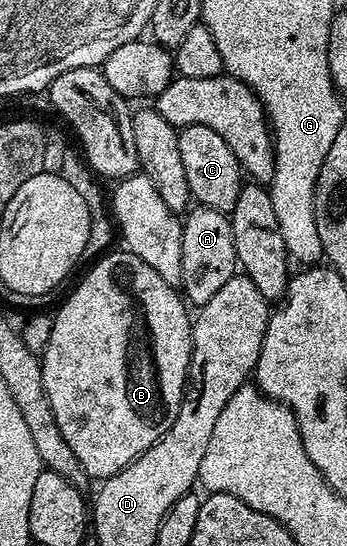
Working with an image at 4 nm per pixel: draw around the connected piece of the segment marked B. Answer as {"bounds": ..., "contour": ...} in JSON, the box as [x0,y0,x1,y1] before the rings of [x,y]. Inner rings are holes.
{"bounds":[40,250,192,482],"contour":[[[128,250],[114,251],[107,251],[95,263],[99,264],[75,286],[74,293],[63,302],[62,309],[53,313],[52,338],[48,340],[48,346],[40,357],[44,390],[48,394],[48,402],[52,402],[52,414],[56,414],[56,426],[60,426],[60,434],[64,434],[64,442],[72,446],[72,454],[80,458],[80,466],[84,466],[89,476],[98,482],[124,470],[124,466],[128,466],[137,456],[144,454],[144,450],[148,450],[170,429],[172,422],[176,422],[178,417],[182,396],[186,392],[186,381],[190,375],[192,316],[191,313],[186,313],[187,301],[183,299],[175,285],[164,282],[164,278],[160,278],[160,274],[156,274],[156,270],[148,266],[148,262],[140,262],[140,258],[136,258]]]}

